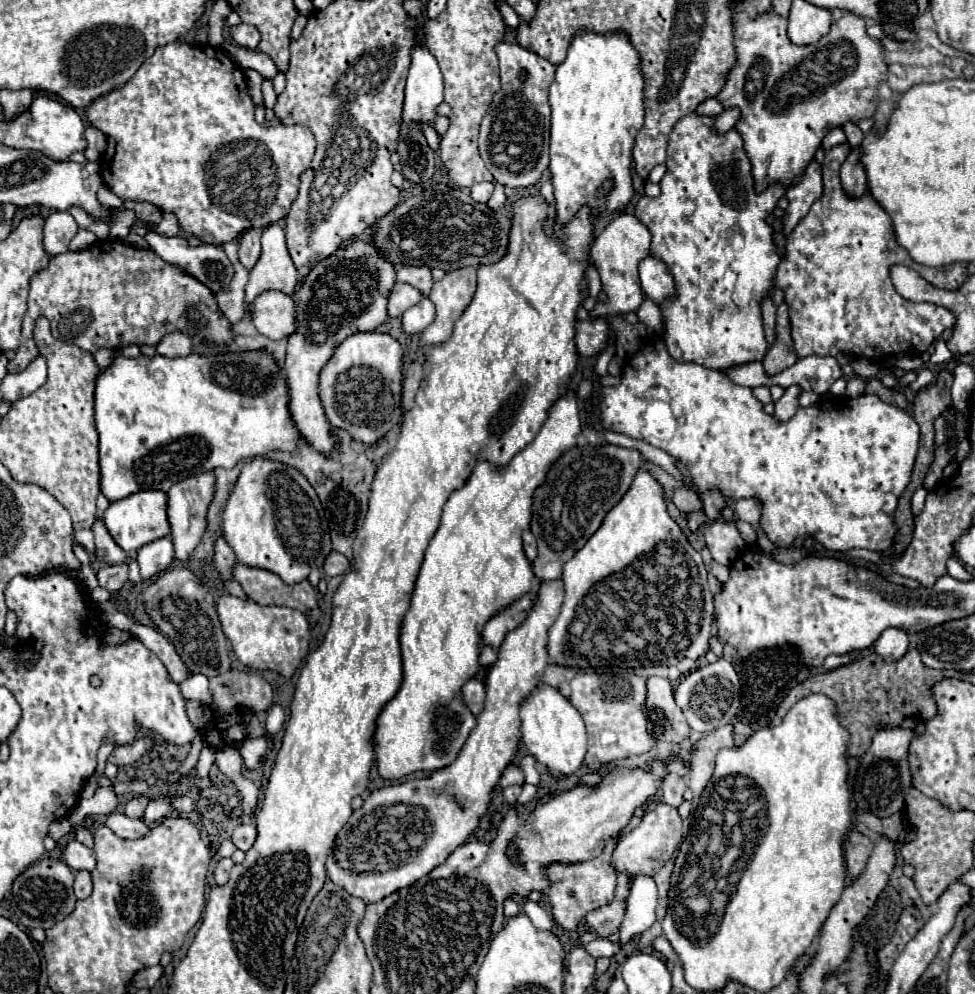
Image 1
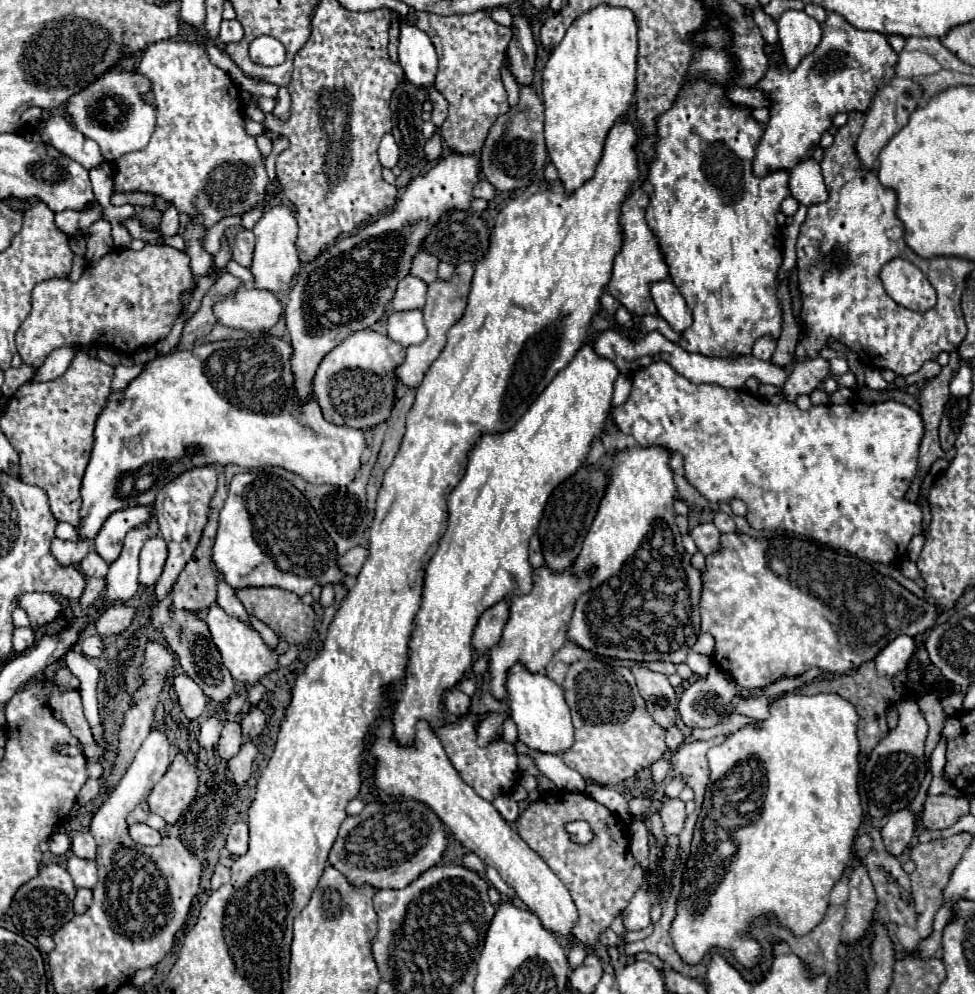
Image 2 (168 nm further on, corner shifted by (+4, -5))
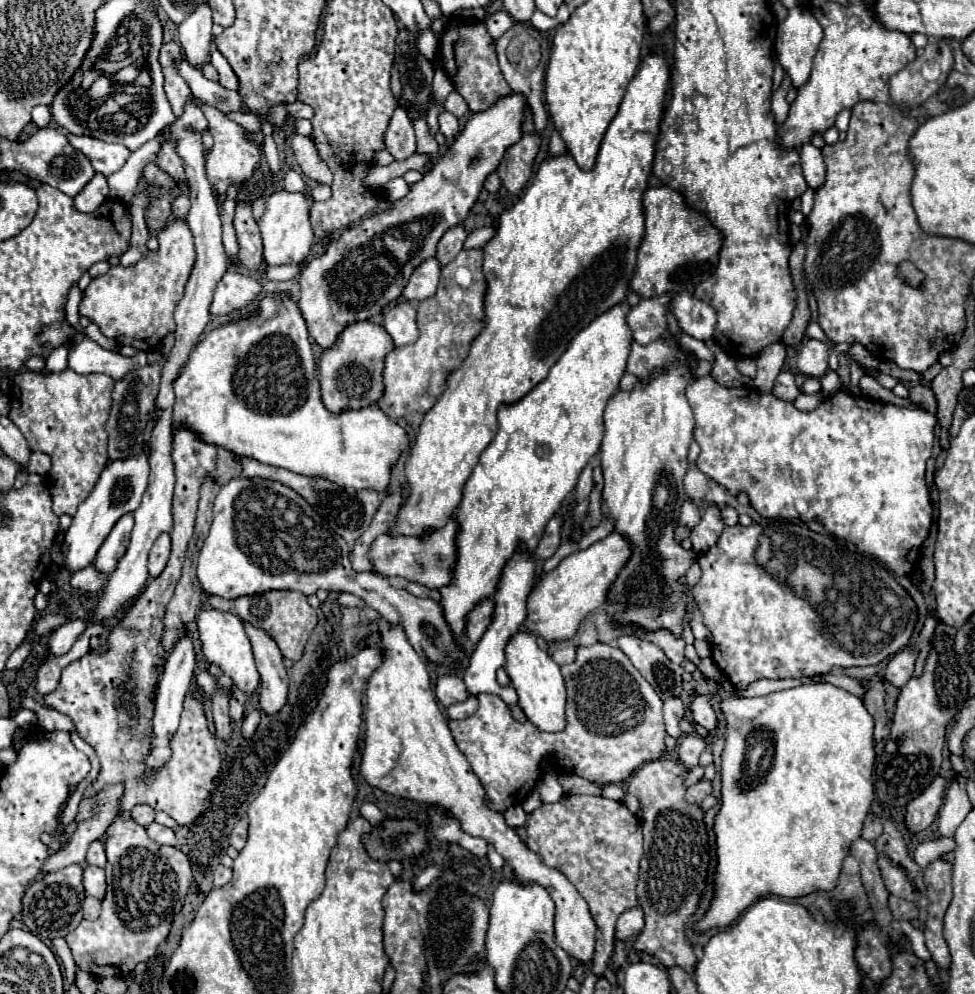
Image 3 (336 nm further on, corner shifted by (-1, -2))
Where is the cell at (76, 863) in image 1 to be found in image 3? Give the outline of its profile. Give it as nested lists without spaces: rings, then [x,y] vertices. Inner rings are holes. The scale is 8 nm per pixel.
[[[95,865],[85,867],[85,873],[83,873],[83,885],[85,885],[87,895],[93,895],[95,899],[103,901],[105,891],[107,891],[107,883],[105,883],[105,871],[103,871],[101,867],[95,867]]]

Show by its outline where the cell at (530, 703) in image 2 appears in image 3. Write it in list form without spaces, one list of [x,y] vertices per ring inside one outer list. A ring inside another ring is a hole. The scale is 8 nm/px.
[[[517,631],[505,647],[505,671],[511,677],[513,687],[519,695],[519,707],[525,717],[537,725],[537,729],[555,733],[565,727],[565,683],[559,665],[553,657],[539,647],[537,635],[531,631]]]

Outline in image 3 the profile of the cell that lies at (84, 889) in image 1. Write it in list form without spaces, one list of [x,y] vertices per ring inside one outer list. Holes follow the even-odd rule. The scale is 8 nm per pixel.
[[[87,897],[83,901],[83,919],[97,919],[101,913],[101,903],[93,897]]]

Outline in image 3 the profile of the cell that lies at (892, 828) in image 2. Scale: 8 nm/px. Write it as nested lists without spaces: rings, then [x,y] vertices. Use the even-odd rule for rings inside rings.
[[[937,777],[917,799],[913,799],[909,805],[907,805],[907,813],[905,813],[905,823],[907,823],[907,829],[909,831],[923,831],[927,829],[941,803],[943,803],[943,797],[945,797],[945,789],[947,789],[947,779],[945,777]]]

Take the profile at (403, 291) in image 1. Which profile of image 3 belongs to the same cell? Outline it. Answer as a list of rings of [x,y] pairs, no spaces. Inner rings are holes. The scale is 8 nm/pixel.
[[[435,257],[425,259],[411,275],[407,287],[403,289],[403,297],[409,301],[423,301],[427,297],[433,297],[439,285],[439,271],[441,265]]]

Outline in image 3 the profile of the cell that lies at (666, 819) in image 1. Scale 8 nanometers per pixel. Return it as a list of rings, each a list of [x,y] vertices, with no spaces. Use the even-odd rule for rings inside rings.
[[[701,779],[697,785],[693,785],[693,787],[687,789],[685,797],[687,797],[689,803],[701,803],[709,793],[711,793],[711,781]]]

